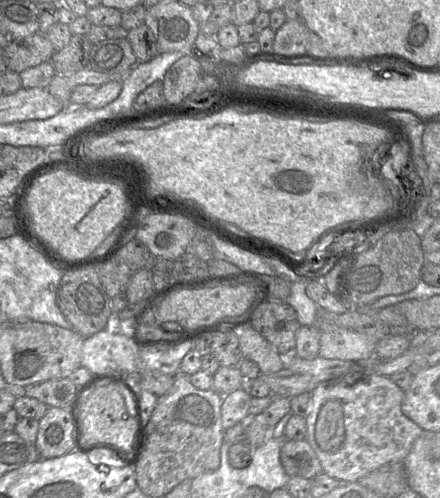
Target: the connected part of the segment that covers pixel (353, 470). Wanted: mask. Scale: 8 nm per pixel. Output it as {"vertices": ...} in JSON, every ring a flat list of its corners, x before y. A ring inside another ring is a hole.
{"vertices":[[368,374,361,379,357,380,354,384,348,385,341,380,330,380,326,382,319,383,311,392,311,409,309,414,306,416,307,422,307,438,313,450,315,451,322,469,323,473,327,474,331,478,335,478,338,481,347,482,357,482,362,477,366,476,375,469,390,463,390,462,401,462,404,461,406,456,409,454,415,440,423,434,423,429,419,427,415,422,406,417,401,409,401,404,404,398,405,392,398,387,390,377,378,375,378,374]]}

